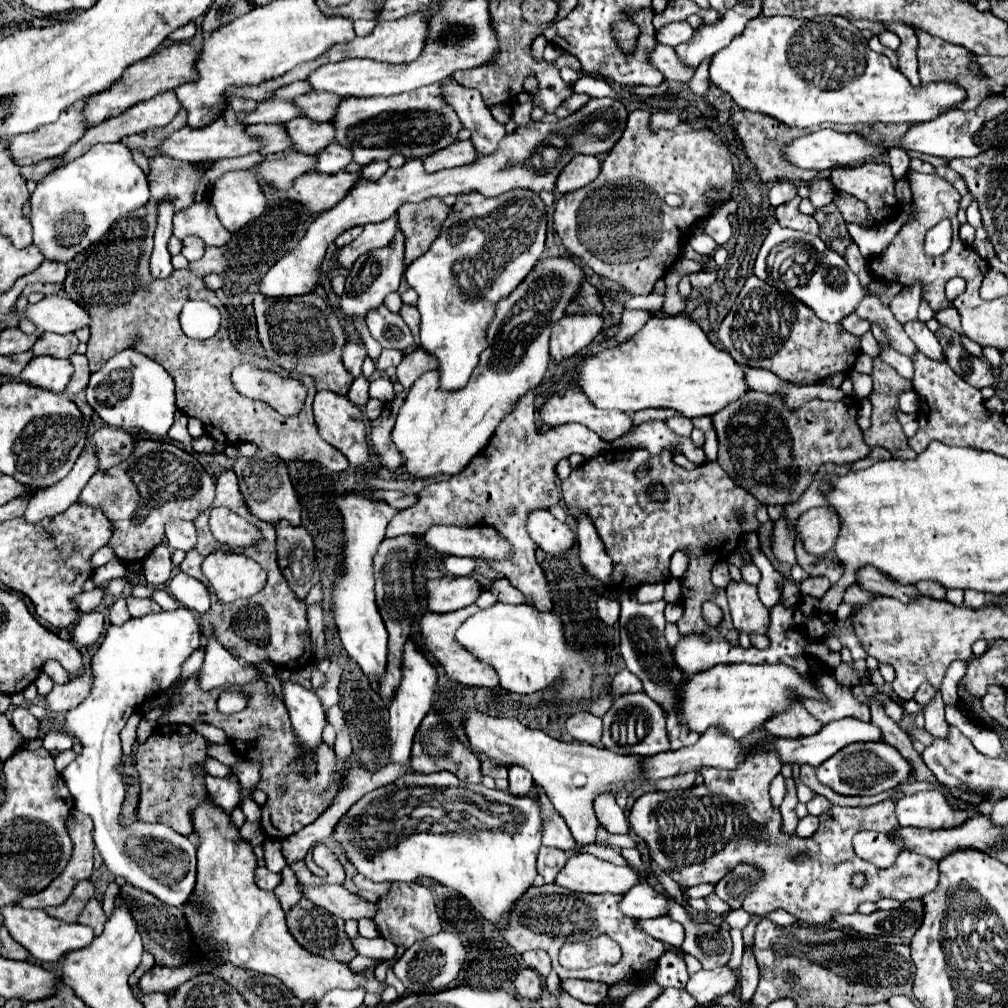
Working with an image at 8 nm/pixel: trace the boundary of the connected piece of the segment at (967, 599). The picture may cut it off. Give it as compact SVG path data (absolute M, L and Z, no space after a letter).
M966 590L966 592L964 592L964 604L970 606L970 608L980 608L982 604L986 604L986 594Z

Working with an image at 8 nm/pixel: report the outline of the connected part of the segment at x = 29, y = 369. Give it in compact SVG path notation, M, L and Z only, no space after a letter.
M36 356L20 374L20 380L52 390L62 392L68 386L68 380L72 378L72 362L70 360L58 360L52 356Z

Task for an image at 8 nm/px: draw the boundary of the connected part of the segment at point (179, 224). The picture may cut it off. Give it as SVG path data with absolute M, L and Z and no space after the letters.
M194 202L188 210L176 212L172 234L180 236L180 240L186 236L198 236L208 246L224 246L234 236L220 224L214 208L208 202Z

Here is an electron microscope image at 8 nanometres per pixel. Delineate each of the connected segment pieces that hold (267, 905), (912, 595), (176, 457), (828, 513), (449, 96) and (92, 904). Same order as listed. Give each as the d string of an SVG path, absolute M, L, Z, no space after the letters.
M208 798L194 810L194 828L200 836L196 888L182 912L188 920L188 928L192 928L196 948L200 954L204 954L204 958L198 962L198 966L184 966L176 970L154 966L138 982L144 994L172 990L188 978L210 972L220 964L232 964L236 968L276 976L290 990L294 990L302 1002L310 998L318 1000L332 988L364 988L370 994L382 994L384 982L378 978L360 976L344 962L314 956L294 940L294 936L288 932L284 910L274 892L260 890L254 884L252 876L256 858L252 856L252 846L240 840L238 828L232 826L230 816L220 812L220 808L214 808Z
M864 566L858 570L858 584L860 584L860 588L864 588L868 592L874 592L880 596L890 596L900 602L912 602L912 600L920 598L920 592L916 592L916 586L896 584L896 580L892 580L890 576L884 576L884 572L880 572L878 568L872 568L872 566Z
M138 440L136 452L120 466L108 472L96 472L84 486L78 500L84 504L100 506L104 510L104 514L114 524L114 536L110 540L110 546L116 550L120 560L124 560L126 564L132 564L132 562L142 562L144 556L148 556L148 552L162 542L164 524L170 518L196 520L204 510L210 508L210 504L214 502L214 496L216 496L214 478L202 468L202 464L190 452L162 440Z
M810 508L796 522L796 534L802 534L804 548L814 556L826 556L840 532L840 518L832 508Z
M446 78L442 86L444 86L444 98L460 116L464 128L472 132L470 140L474 142L476 152L484 156L496 152L496 144L500 144L500 140L508 132L504 124L494 120L480 92L472 88L462 88L454 78Z
M90 900L88 906L84 908L84 912L80 914L80 922L90 926L94 930L96 936L102 934L102 928L104 928L104 922L106 922L106 916L104 916L104 910L102 910L102 902L100 900Z

